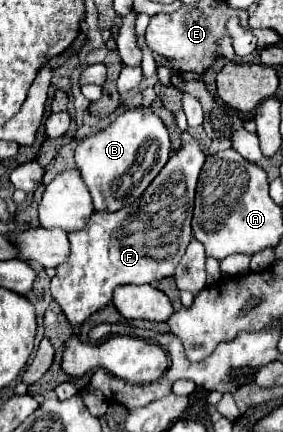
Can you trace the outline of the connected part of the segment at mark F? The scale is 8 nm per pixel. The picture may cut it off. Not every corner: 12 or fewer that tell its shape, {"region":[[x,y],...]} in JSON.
{"region":[[206,154],[70,232],[52,296],[78,326],[120,284],[174,276]]}

